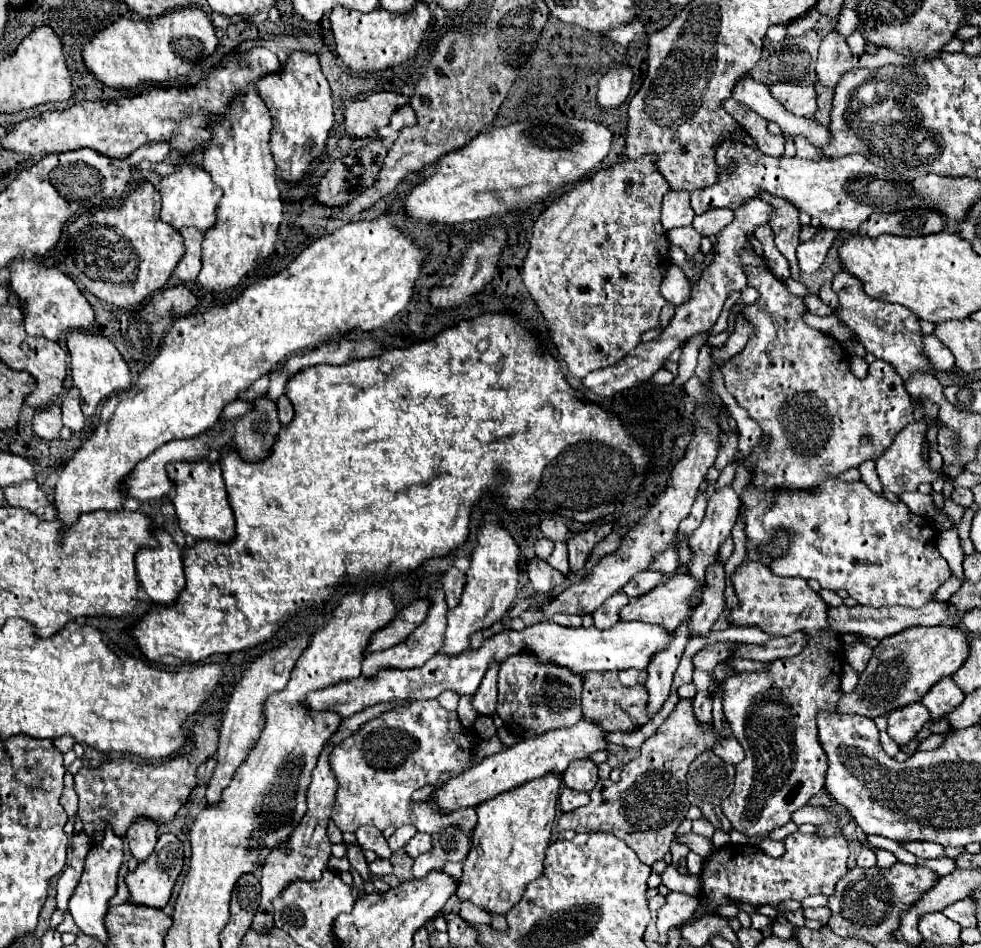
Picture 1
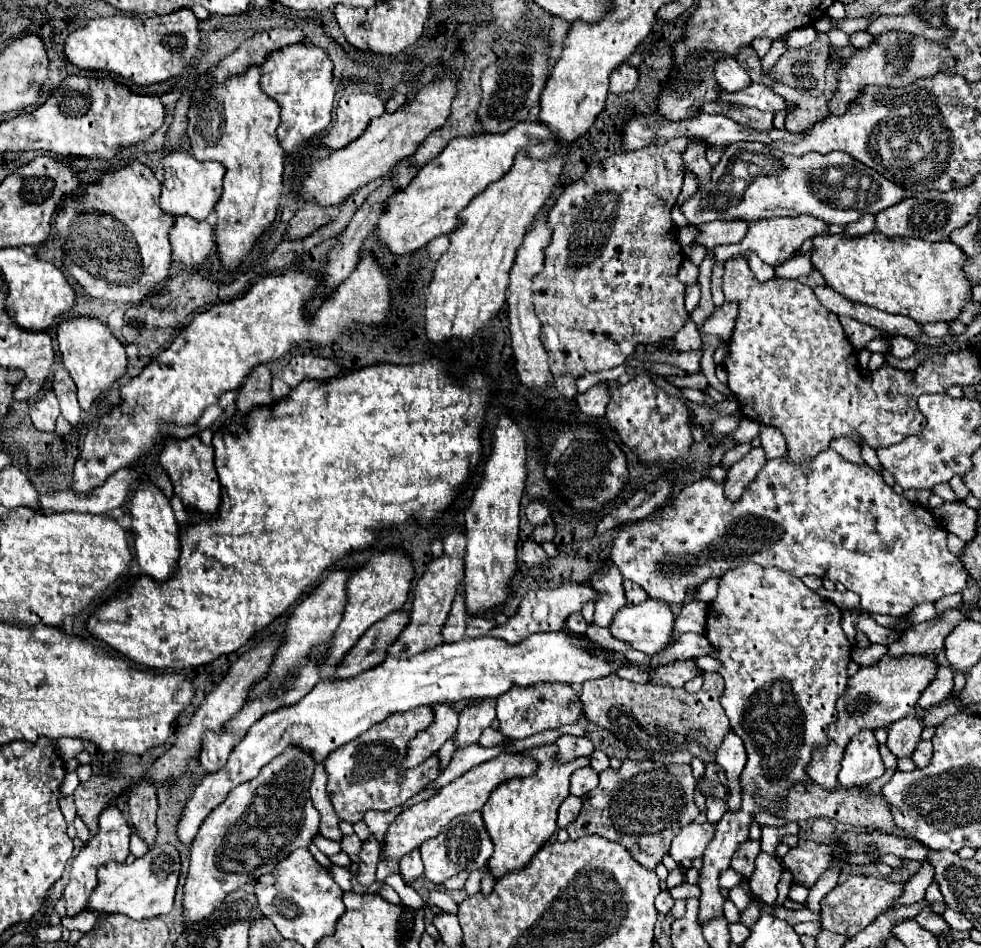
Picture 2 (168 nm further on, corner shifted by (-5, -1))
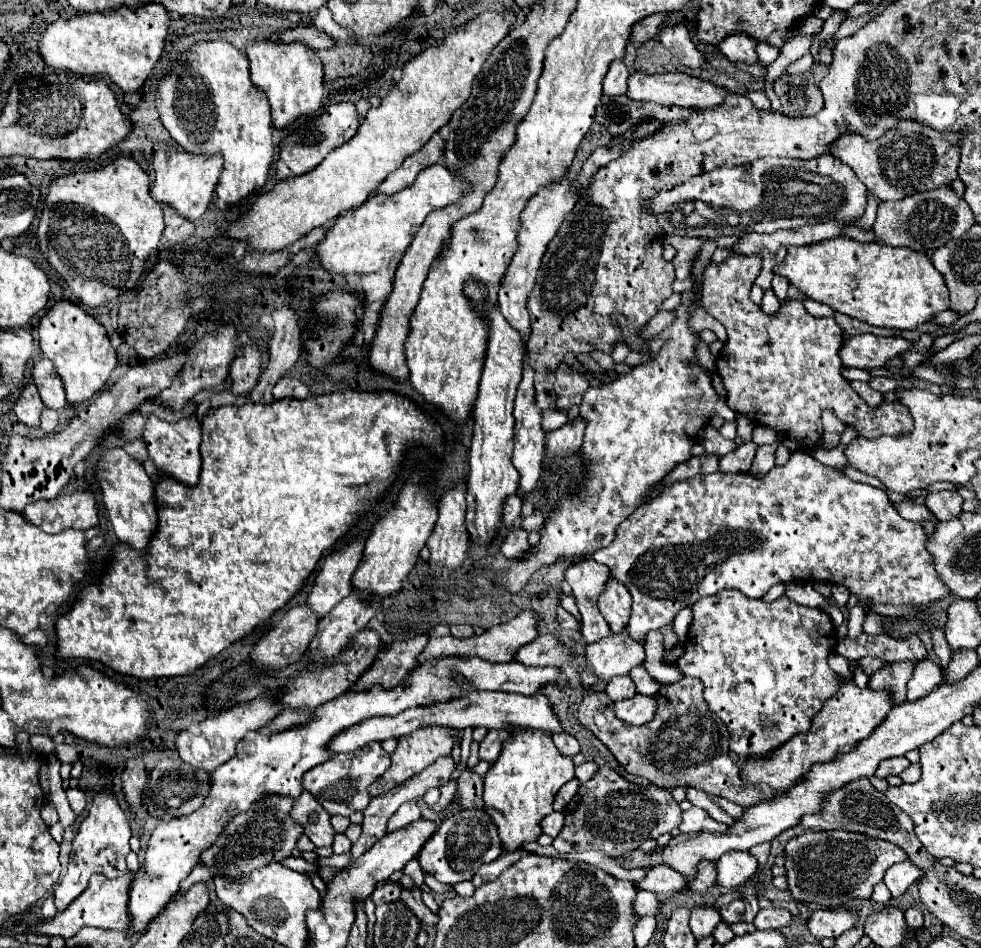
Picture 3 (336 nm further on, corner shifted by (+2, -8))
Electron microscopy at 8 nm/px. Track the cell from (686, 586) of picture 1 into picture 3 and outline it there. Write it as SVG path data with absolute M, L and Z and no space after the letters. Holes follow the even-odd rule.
M627 628L621 632L611 632L595 644L587 644L587 668L583 670L581 686L593 688L597 680L609 682L613 676L629 674L629 670L645 660L645 638L635 640Z

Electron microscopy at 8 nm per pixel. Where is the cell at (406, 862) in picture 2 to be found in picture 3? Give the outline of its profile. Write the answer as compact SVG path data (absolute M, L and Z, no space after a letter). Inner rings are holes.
M387 880L387 882L381 884L379 888L375 888L375 892L373 892L373 902L375 902L375 906L385 904L385 902L395 902L395 900L399 900L401 892L403 892L401 882Z

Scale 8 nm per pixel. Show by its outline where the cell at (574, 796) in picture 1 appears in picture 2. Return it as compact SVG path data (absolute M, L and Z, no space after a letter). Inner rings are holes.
M574 795L566 797L564 803L562 803L560 809L558 809L558 827L562 829L562 827L566 827L568 823L572 823L572 821L578 817L580 807L582 807L582 803L580 803L578 797L574 797Z

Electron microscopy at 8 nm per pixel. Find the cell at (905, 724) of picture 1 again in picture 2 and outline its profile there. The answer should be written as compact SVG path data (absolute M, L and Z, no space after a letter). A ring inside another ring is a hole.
M914 715L904 717L900 721L896 721L892 727L888 727L888 739L886 739L886 747L900 759L900 757L910 757L918 743L920 743L920 733L922 733L922 725L920 721L916 721Z

